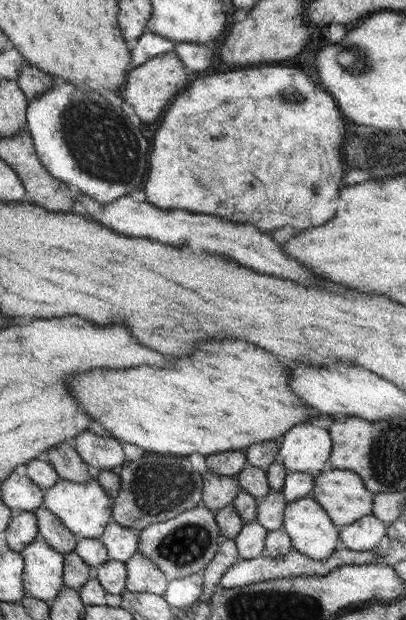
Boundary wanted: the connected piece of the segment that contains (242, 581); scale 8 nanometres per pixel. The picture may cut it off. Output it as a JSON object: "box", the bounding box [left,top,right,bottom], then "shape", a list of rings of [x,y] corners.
{"box":[219,546,377,589],"shape":[[[339,546],[335,549],[335,552],[324,561],[316,561],[310,559],[303,553],[298,553],[292,549],[288,553],[279,557],[270,557],[263,554],[256,559],[239,559],[228,571],[222,576],[219,587],[232,589],[234,587],[244,587],[258,583],[260,581],[268,581],[270,579],[286,579],[287,577],[314,577],[315,575],[328,575],[331,571],[334,571],[338,567],[343,565],[368,565],[376,564],[377,553],[366,551],[352,551],[351,549]]]}

